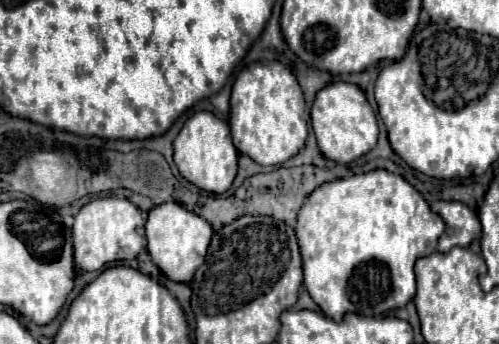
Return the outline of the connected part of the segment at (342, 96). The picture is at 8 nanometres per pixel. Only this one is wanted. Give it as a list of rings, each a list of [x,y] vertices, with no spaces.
[[[334,82],[322,88],[314,100],[310,116],[312,116],[312,128],[318,140],[318,148],[328,160],[342,162],[342,164],[354,162],[362,154],[370,152],[378,142],[376,114],[368,104],[364,92],[354,84]]]

